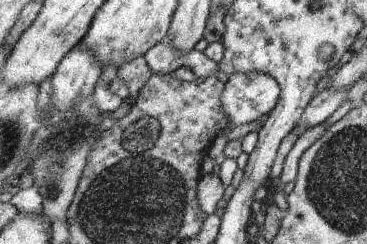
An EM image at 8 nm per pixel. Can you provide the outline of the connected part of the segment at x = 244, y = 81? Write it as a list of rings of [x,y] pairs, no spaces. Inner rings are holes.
[[[236,72],[229,76],[223,104],[230,126],[246,125],[272,111],[281,98],[278,80],[264,72]]]

